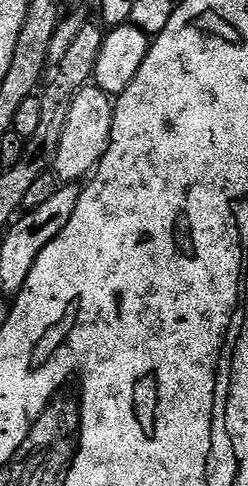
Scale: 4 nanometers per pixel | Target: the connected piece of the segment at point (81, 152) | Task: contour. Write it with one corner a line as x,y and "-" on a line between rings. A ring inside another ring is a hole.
94,84
82,86
73,96
69,120
65,120
65,132
61,132
61,144
57,148
57,156
53,163
53,173
60,183
82,183
99,165
99,161
109,148
114,115
112,95
106,94
100,86

